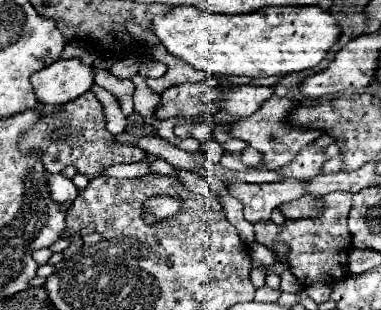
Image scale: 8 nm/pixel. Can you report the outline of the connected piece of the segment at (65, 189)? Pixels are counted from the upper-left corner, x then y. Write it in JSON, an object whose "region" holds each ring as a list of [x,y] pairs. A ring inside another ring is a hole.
{"region":[[[49,174],[49,190],[55,202],[73,202],[79,194],[75,184],[63,174]]]}

